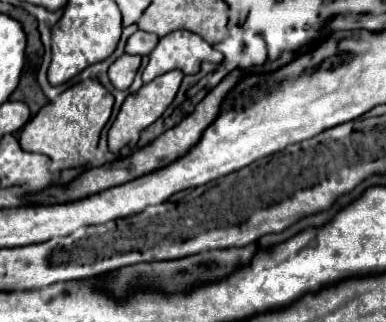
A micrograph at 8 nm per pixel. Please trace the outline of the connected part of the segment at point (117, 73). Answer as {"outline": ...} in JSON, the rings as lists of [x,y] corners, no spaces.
{"outline":[[[124,53],[118,57],[110,69],[108,69],[108,79],[116,89],[128,89],[130,83],[134,81],[134,75],[140,67],[140,55],[128,55]]]}

